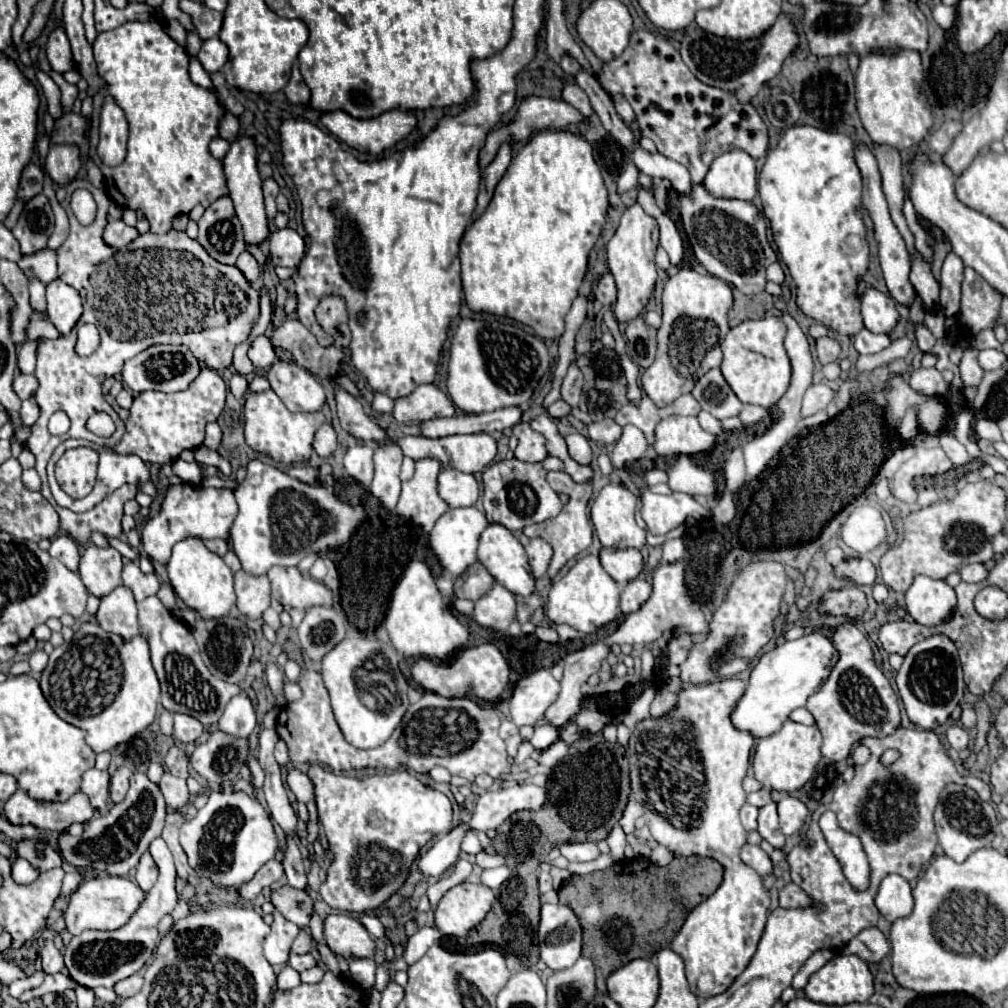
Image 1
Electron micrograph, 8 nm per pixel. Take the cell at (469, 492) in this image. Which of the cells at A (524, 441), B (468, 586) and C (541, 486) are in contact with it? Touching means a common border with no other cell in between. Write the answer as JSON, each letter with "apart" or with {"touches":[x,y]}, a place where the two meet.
{"A":"apart","B":"apart","C":{"touches":[480,489]}}

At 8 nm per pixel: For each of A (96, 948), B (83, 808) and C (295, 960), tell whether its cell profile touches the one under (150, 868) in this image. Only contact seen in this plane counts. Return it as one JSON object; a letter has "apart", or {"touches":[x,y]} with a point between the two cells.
{"A":{"touches":[157,868]},"B":"apart","C":"apart"}

